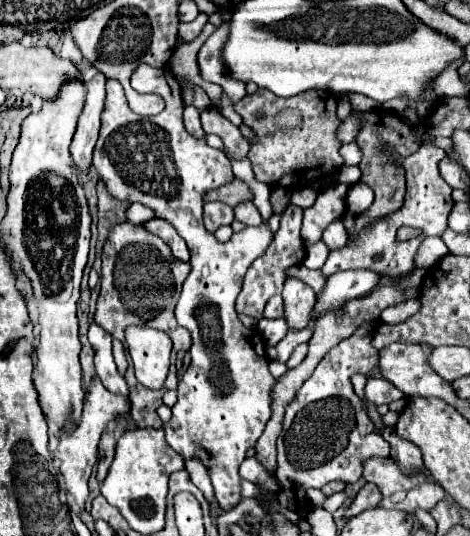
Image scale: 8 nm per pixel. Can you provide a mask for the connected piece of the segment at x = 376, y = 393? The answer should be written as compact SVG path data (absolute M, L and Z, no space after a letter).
M369 377L367 385L365 385L365 395L375 405L383 405L383 403L389 405L389 403L405 397L403 391L399 391L393 383L387 383L387 379L383 379L383 377Z

